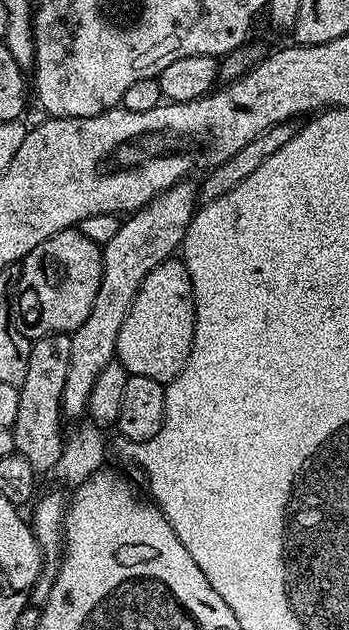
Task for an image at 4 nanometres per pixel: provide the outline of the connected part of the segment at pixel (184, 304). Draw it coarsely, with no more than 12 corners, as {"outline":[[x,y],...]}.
{"outline":[[153,269],[117,334],[118,363],[166,386],[189,362],[193,282]]}

